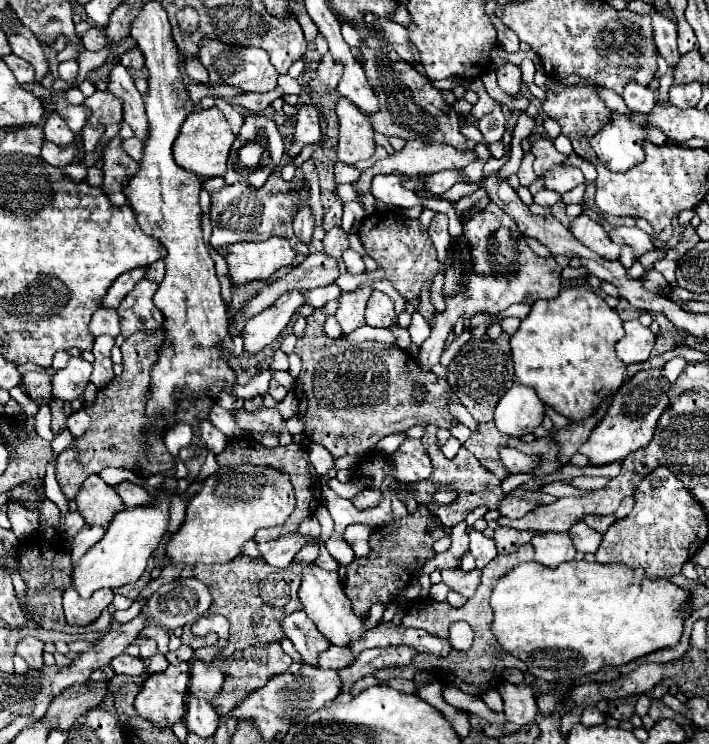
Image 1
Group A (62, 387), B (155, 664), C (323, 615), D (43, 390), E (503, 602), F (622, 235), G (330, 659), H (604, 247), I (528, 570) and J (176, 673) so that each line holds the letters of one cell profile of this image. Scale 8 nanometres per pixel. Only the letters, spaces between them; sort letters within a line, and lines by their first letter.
A
B
C
D
E I
F
G
H
J

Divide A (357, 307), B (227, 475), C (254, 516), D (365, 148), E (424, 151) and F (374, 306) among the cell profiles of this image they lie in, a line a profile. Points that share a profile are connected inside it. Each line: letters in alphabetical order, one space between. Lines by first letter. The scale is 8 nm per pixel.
A
B C
D
E
F

